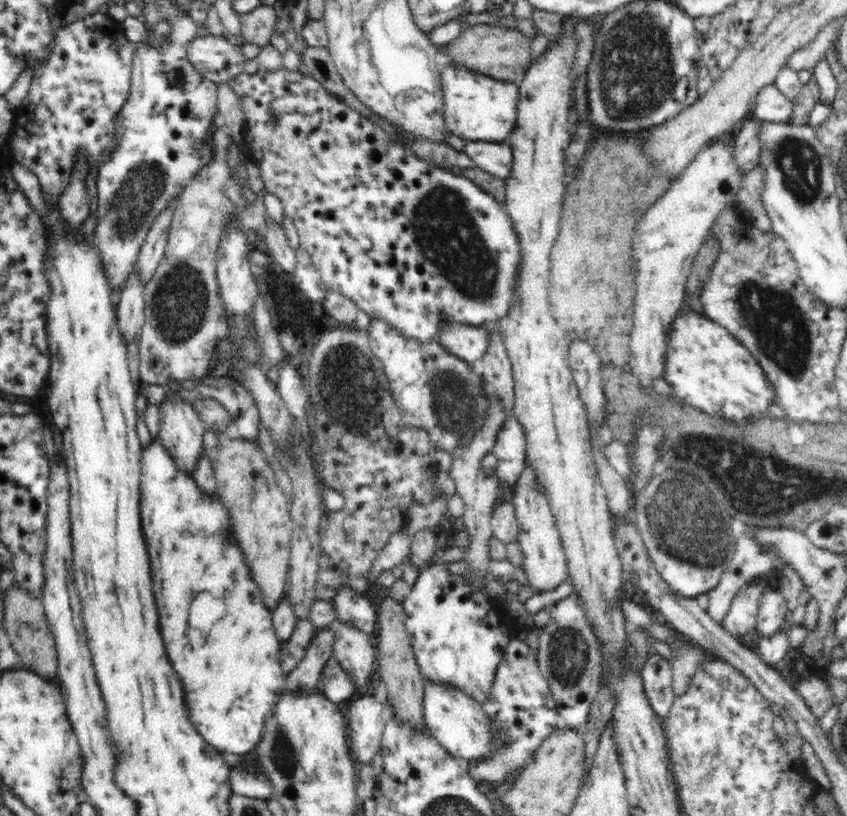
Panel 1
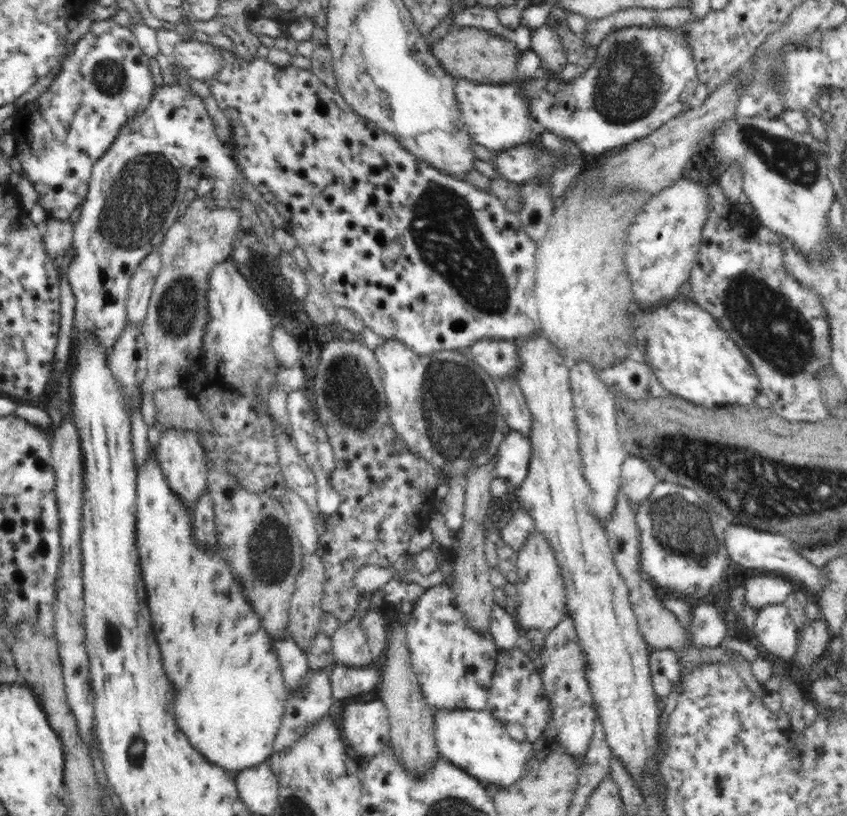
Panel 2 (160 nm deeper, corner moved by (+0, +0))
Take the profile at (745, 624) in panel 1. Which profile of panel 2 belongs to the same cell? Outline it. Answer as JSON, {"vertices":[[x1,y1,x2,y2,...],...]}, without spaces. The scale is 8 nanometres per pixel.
{"vertices":[[758,576,745,580,745,601,752,608,760,610,768,604,784,603,788,594,798,588,794,581,775,576]]}

